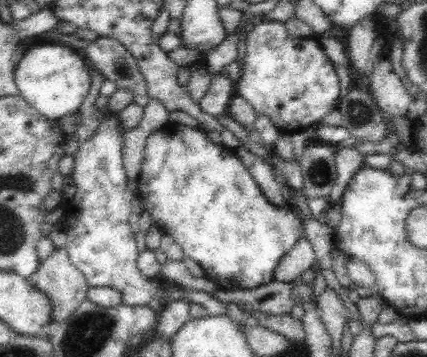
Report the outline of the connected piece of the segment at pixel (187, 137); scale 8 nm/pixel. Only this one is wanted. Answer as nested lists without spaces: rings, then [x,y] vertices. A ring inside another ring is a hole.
[[[171,121],[167,123],[166,127],[153,132],[147,138],[136,196],[141,201],[143,211],[149,212],[151,215],[153,224],[157,225],[164,234],[171,236],[181,246],[184,256],[193,259],[201,265],[201,268],[205,272],[204,277],[216,282],[220,290],[237,290],[241,288],[251,290],[251,288],[257,288],[257,286],[263,286],[263,284],[269,284],[269,282],[275,281],[274,271],[276,270],[277,264],[293,248],[293,245],[299,240],[299,237],[304,235],[303,221],[300,218],[301,214],[299,211],[296,211],[290,205],[279,207],[271,204],[263,195],[257,183],[255,183],[252,175],[247,171],[243,162],[234,154],[233,149],[211,142],[207,138],[207,134],[201,129],[195,129]]]

